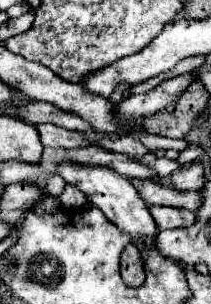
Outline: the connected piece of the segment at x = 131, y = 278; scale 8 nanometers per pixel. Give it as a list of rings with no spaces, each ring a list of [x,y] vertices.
[[[131,243],[121,253],[121,277],[129,287],[139,287],[145,281],[143,261],[137,247]]]

